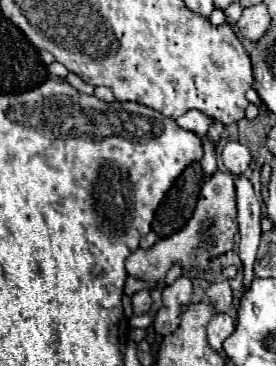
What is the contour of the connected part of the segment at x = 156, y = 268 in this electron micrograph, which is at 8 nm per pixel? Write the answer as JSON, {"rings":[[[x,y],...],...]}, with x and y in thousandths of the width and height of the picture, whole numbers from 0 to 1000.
{"rings":[[[786,467],[779,478],[764,478],[764,489],[736,505],[728,527],[721,527],[721,549],[707,566],[699,593],[678,604],[678,615],[634,637],[612,653],[583,653],[569,658],[547,680],[518,686],[496,680],[482,686],[460,713],[453,713],[453,735],[467,751],[525,762],[525,768],[576,768],[598,757],[605,735],[627,719],[656,719],[663,740],[736,740],[750,735],[757,713],[815,686],[830,686],[844,675],[844,642],[859,637],[859,566],[851,566],[851,484],[837,473],[808,473]]]}

